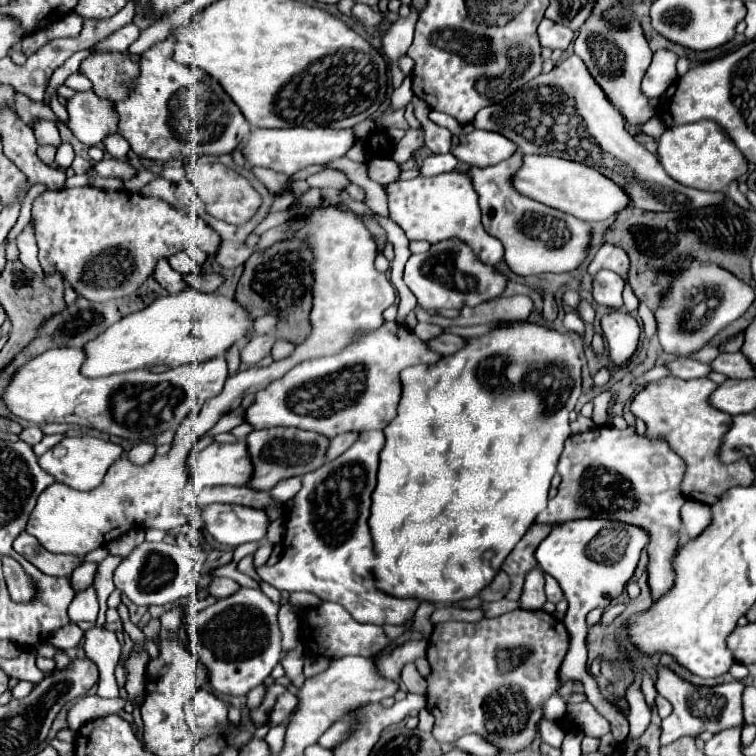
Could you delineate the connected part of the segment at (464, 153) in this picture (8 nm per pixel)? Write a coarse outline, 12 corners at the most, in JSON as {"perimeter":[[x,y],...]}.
{"perimeter":[[483,130],[461,134],[459,162],[479,168],[507,160],[511,140]]}

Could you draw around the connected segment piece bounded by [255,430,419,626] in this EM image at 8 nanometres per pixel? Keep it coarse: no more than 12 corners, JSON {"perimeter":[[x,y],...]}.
{"perimeter":[[383,430],[305,474],[285,504],[281,592],[403,626],[419,600],[379,592],[367,520]]}

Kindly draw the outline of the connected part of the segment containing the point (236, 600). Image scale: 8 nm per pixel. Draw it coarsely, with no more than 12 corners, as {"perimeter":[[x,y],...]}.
{"perimeter":[[239,588],[203,608],[189,648],[225,696],[281,660],[279,604]]}

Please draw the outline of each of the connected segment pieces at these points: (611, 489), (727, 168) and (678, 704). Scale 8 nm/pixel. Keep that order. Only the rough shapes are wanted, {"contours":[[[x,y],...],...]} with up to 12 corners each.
{"contours":[[[635,426],[571,434],[535,524],[649,534],[647,584],[675,584],[683,458]],[[713,120],[667,128],[665,172],[726,195],[747,158]],[[657,664],[657,692],[673,704],[661,744],[743,724],[735,680],[693,686]]]}

